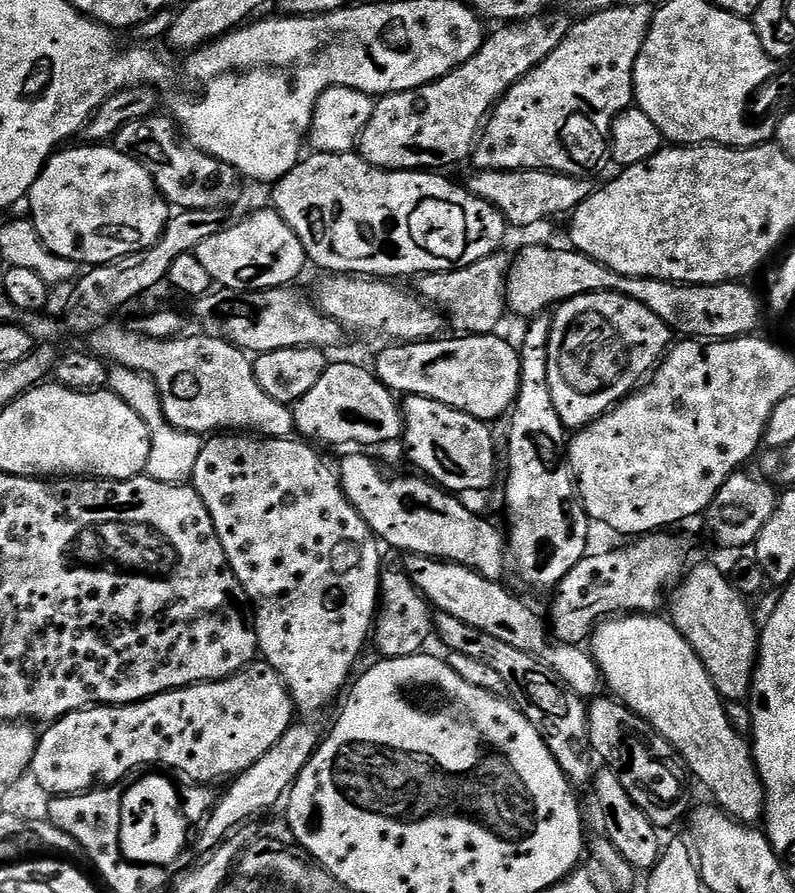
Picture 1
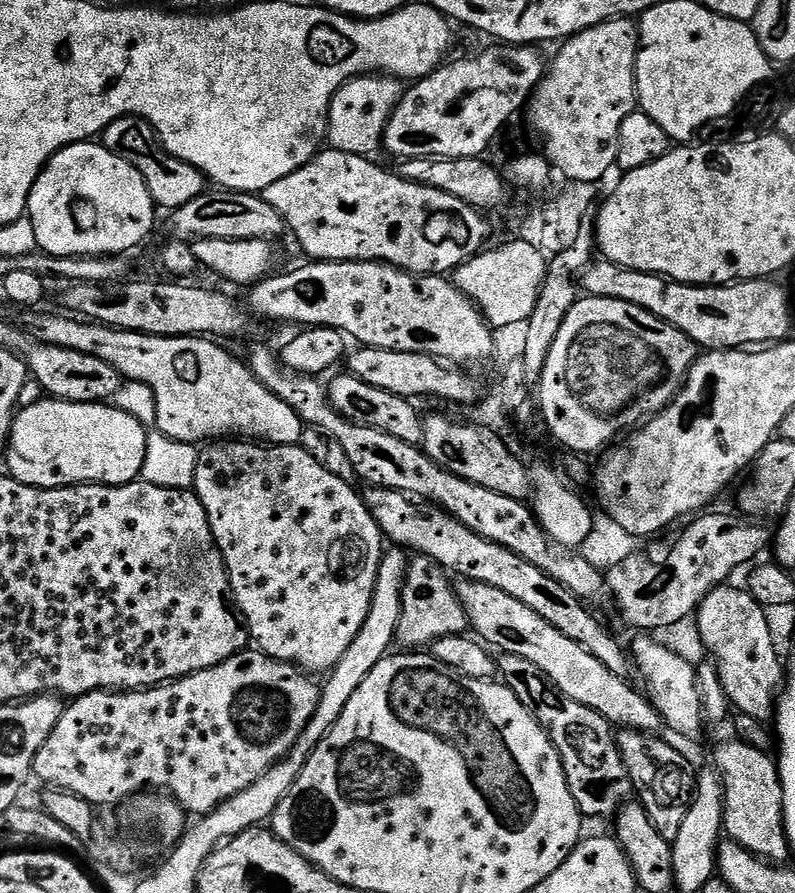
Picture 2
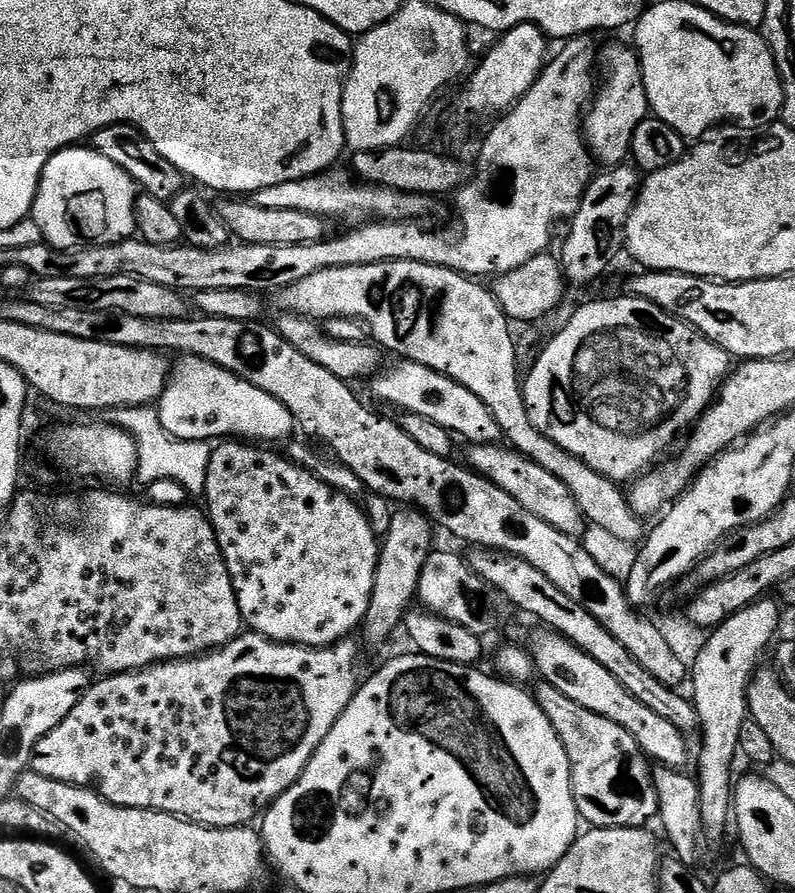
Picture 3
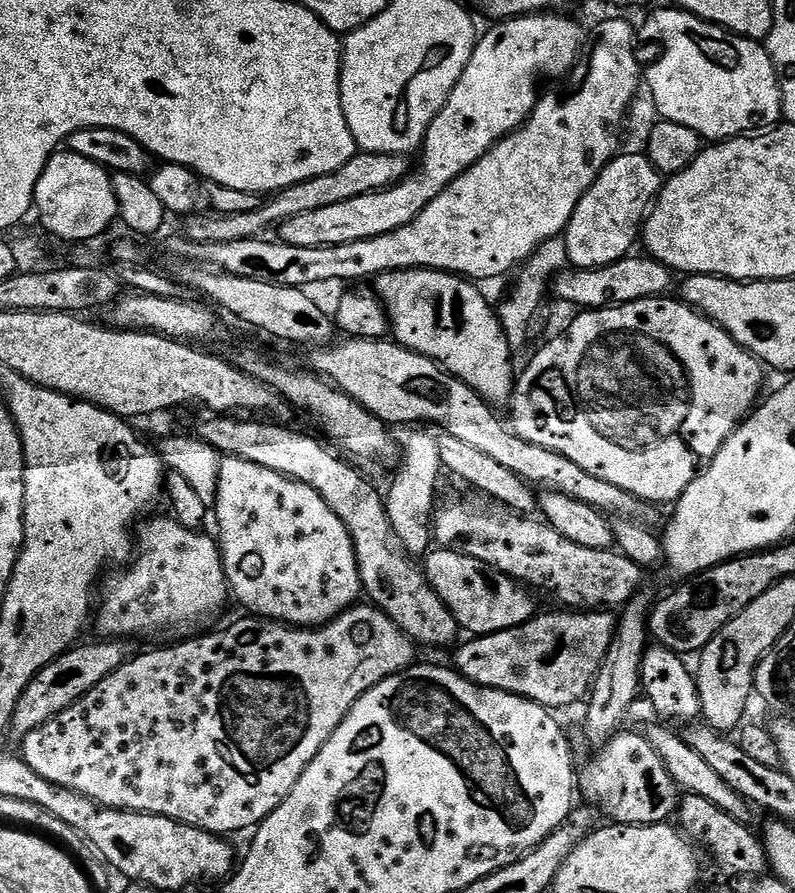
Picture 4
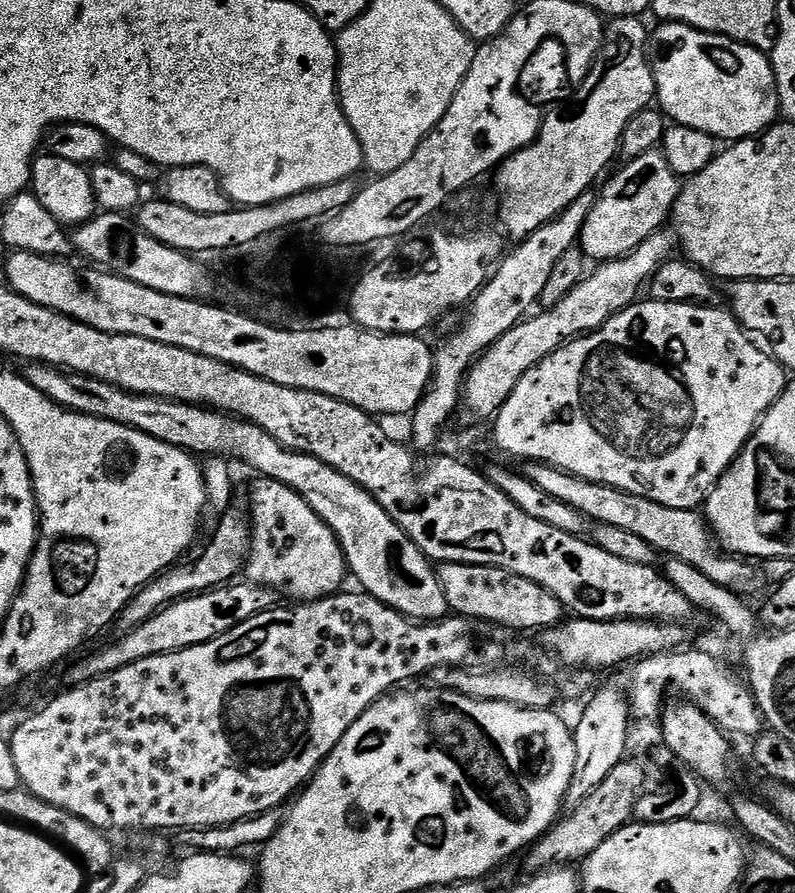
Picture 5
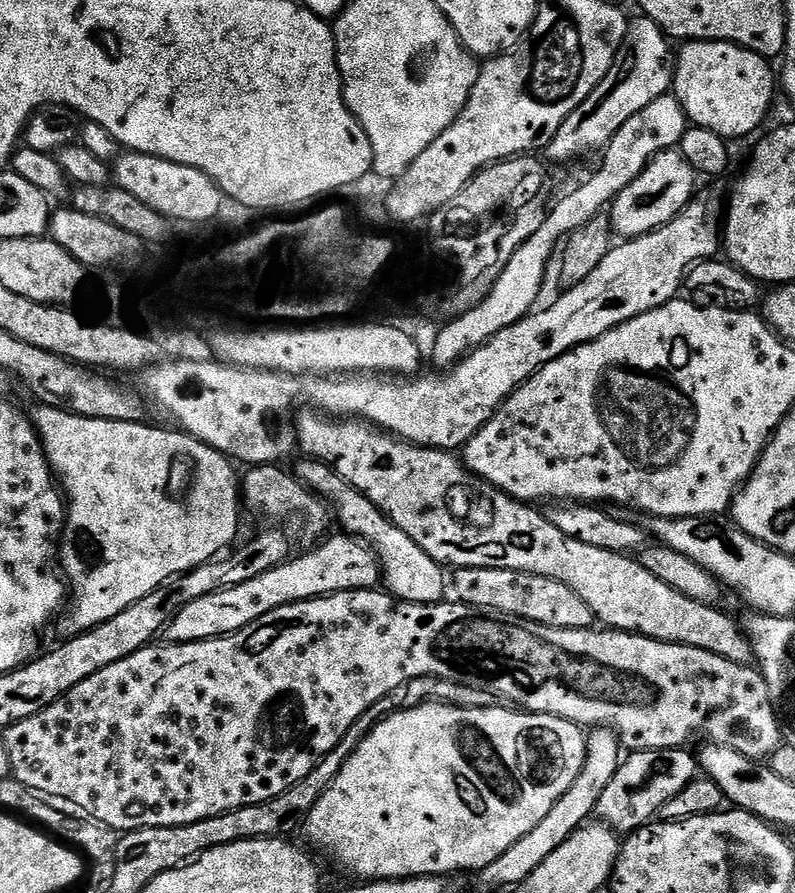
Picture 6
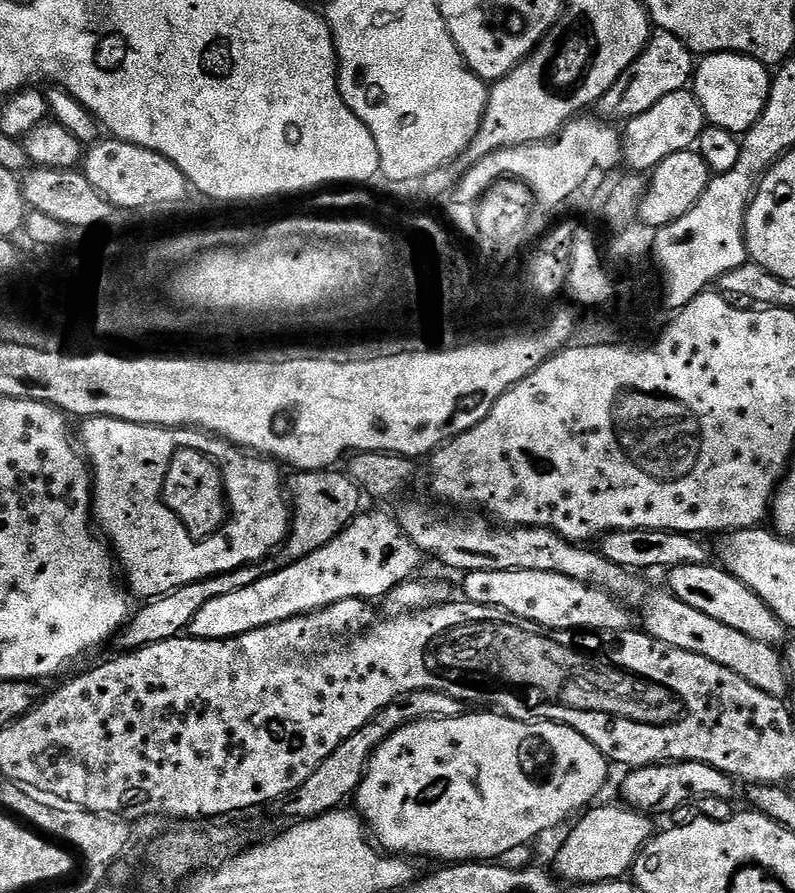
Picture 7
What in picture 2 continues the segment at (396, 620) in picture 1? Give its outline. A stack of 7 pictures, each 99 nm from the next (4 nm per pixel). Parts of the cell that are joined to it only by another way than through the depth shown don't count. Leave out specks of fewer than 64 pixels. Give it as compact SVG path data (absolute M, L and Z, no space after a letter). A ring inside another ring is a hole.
M419 554L413 555L408 562L408 581L404 583L404 593L402 594L402 618L398 622L398 630L396 631L396 639L402 645L405 644L405 649L408 650L424 650L427 649L435 640L441 640L447 636L463 636L469 631L470 625L466 618L466 610L462 610L462 602L456 596L456 589L453 581L448 581L449 573L441 568L440 563L436 560L431 560L429 556L422 556Z

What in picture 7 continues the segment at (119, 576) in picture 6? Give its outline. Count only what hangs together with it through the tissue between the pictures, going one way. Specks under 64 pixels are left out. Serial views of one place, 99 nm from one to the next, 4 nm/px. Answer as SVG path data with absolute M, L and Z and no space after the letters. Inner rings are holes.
M94 416L85 419L81 424L84 425L78 428L78 440L85 457L94 469L94 499L92 501L94 520L99 531L106 537L113 553L118 557L123 579L126 584L126 579L128 579L127 587L133 597L166 596L174 590L185 588L199 580L233 572L247 564L259 564L267 561L269 559L267 556L275 548L277 551L288 539L290 500L286 495L286 476L284 480L283 474L280 473L281 465L277 461L237 448L221 436L213 436L211 432L194 428L158 428L155 424L135 424L113 416ZM176 444L194 444L202 450L210 450L212 456L224 462L224 468L228 472L226 478L230 482L230 496L236 508L236 518L226 528L226 532L222 532L212 542L202 544L202 546L196 546L190 542L190 538L184 532L184 520L180 518L176 510L170 510L164 502L162 472L166 472L168 456Z

